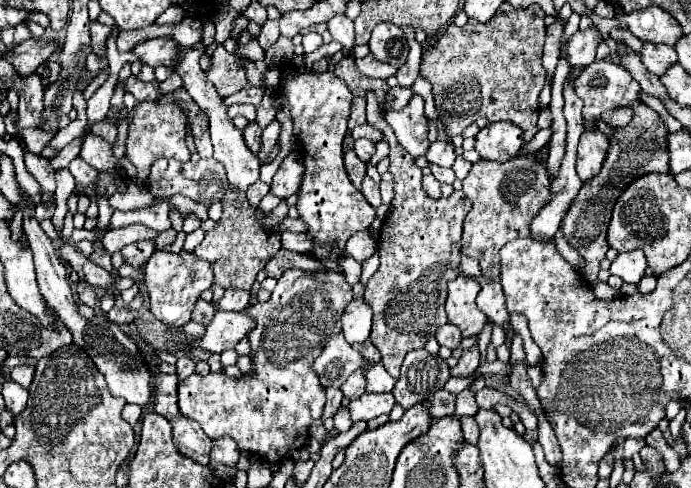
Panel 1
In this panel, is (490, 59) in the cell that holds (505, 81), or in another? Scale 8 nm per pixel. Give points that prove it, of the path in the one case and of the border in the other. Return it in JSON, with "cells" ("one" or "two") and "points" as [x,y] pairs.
{"cells":"one","points":[[498,67]]}

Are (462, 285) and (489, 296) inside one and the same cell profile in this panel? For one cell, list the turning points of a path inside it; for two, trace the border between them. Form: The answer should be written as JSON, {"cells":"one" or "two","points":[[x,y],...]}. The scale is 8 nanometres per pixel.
{"cells":"two","points":[[482,281],[481,289],[478,293],[476,303],[478,309],[480,309],[480,311],[483,311],[483,314],[486,314],[487,318]]}

